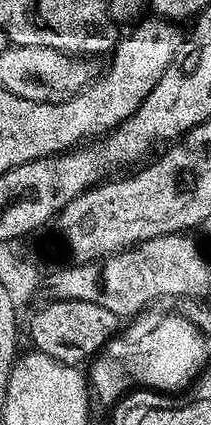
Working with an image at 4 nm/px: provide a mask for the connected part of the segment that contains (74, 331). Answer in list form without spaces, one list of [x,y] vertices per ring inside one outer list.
[[[53,300],[47,303],[44,303],[44,308],[40,310],[39,313],[36,314],[35,317],[31,320],[31,340],[33,343],[34,351],[36,352],[44,352],[45,354],[49,354],[49,358],[57,358],[57,362],[65,362],[66,364],[73,364],[76,366],[83,366],[88,363],[93,357],[98,354],[98,352],[105,347],[109,341],[111,341],[111,337],[115,335],[116,332],[120,331],[121,328],[121,320],[120,317],[115,316],[113,314],[113,310],[105,310],[105,306],[97,306],[97,302],[77,302],[76,300]]]

